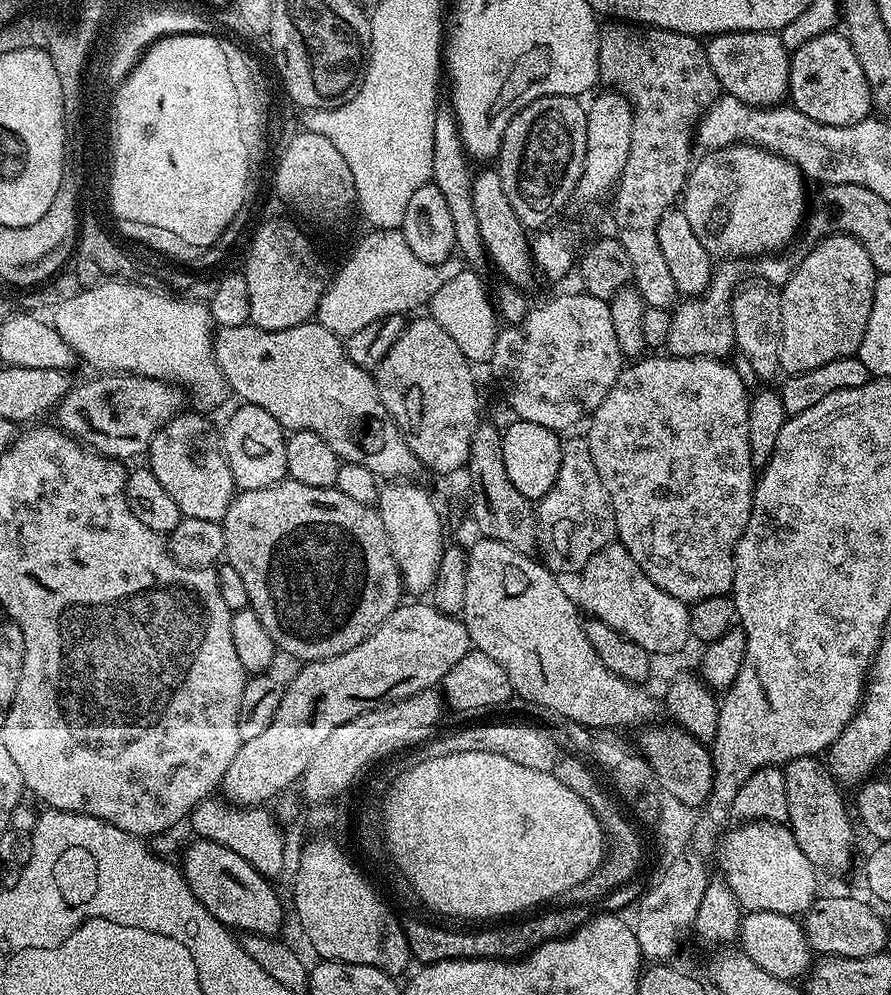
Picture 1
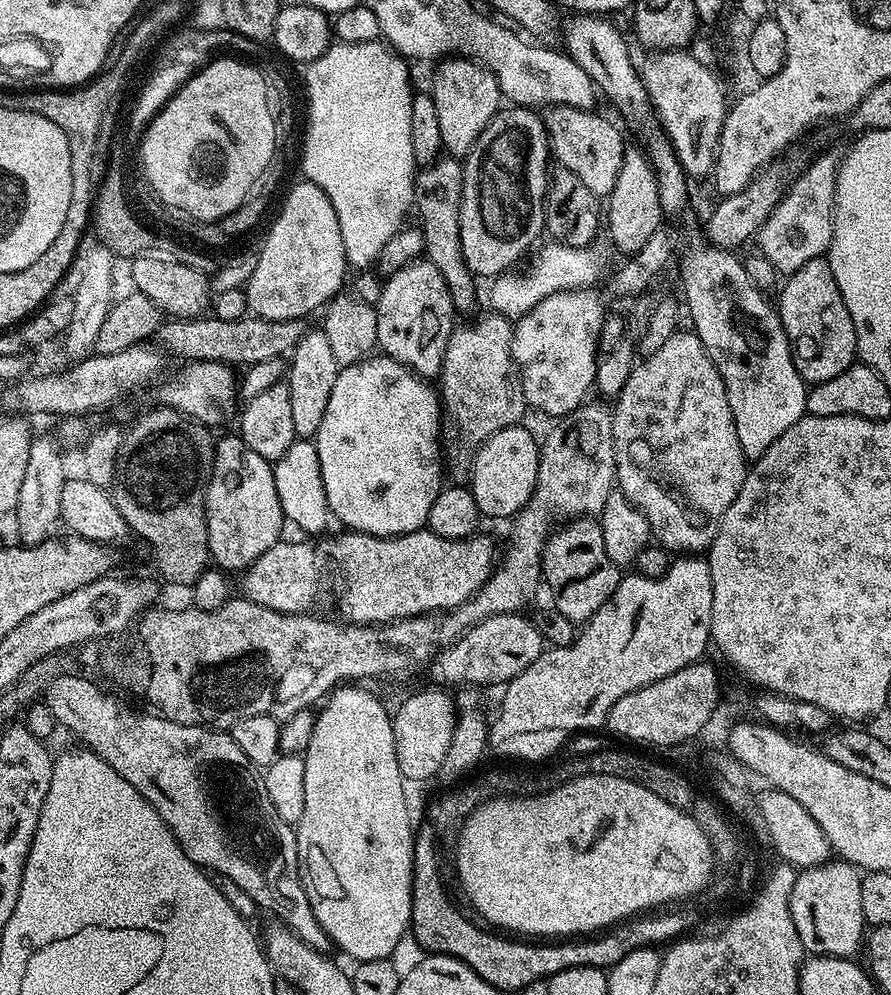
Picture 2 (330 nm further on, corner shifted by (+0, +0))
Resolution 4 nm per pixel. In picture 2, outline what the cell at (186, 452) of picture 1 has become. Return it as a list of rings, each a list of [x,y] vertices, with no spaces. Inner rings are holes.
[[[239,435],[219,437],[216,440],[216,457],[212,463],[212,476],[208,479],[208,486],[204,489],[204,509],[206,510],[206,530],[208,531],[208,554],[214,561],[215,567],[221,570],[229,570],[228,568],[237,568],[243,570],[249,568],[258,557],[266,554],[266,550],[270,550],[270,546],[274,546],[281,540],[283,528],[286,528],[284,511],[282,510],[282,502],[278,502],[278,490],[274,490],[274,474],[272,473],[272,464],[266,458],[262,458],[262,454],[254,454],[254,450],[250,450],[246,446],[246,442],[240,439]]]

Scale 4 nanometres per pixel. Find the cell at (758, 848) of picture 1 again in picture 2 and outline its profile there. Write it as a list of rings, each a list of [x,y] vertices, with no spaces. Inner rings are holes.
[[[839,858],[829,859],[823,864],[814,866],[813,868],[803,869],[797,875],[796,881],[794,882],[794,890],[790,894],[790,914],[794,918],[794,926],[798,930],[798,938],[802,942],[805,953],[811,954],[813,956],[843,956],[845,958],[855,957],[856,951],[861,951],[862,945],[866,940],[866,921],[864,919],[864,914],[862,912],[862,886],[860,881],[862,879],[861,869],[857,868],[855,864],[848,863],[847,860],[841,860]]]

